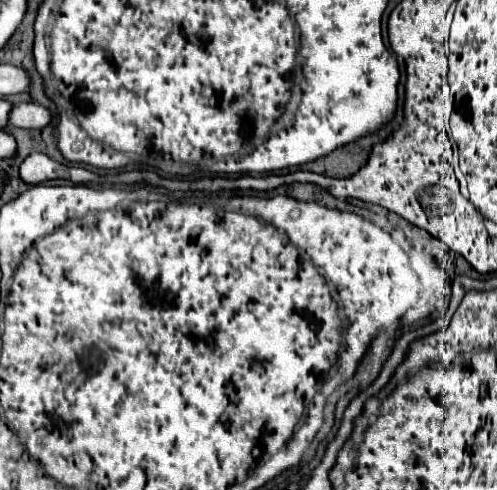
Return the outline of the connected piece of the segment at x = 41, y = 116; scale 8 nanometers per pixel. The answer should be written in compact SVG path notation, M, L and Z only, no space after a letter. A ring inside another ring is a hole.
M19 103L11 109L9 125L21 127L21 129L41 129L51 121L51 113L35 103Z

